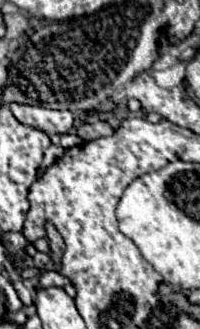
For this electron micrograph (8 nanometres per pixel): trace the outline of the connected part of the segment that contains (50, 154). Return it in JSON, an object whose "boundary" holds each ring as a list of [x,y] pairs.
{"boundary":[[[52,144],[52,146],[44,152],[44,160],[42,160],[42,166],[40,166],[40,168],[42,168],[42,170],[44,170],[44,168],[48,168],[48,166],[50,166],[54,160],[58,160],[62,154],[64,154],[64,148],[62,148],[62,146]]]}

